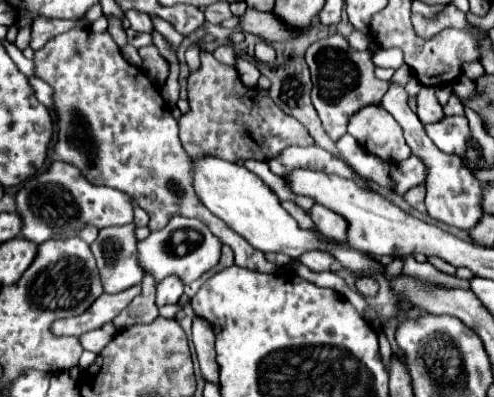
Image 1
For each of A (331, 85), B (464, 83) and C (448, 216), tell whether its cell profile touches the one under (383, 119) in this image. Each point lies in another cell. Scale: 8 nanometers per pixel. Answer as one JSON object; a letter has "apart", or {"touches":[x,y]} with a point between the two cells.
{"A":{"touches":[358,111]},"B":"apart","C":{"touches":[399,125]}}

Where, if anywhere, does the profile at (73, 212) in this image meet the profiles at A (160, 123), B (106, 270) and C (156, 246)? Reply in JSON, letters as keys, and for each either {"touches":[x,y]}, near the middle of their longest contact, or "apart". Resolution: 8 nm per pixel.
{"A":{"touches":[94,183]},"B":{"touches":[115,226]},"C":"apart"}

